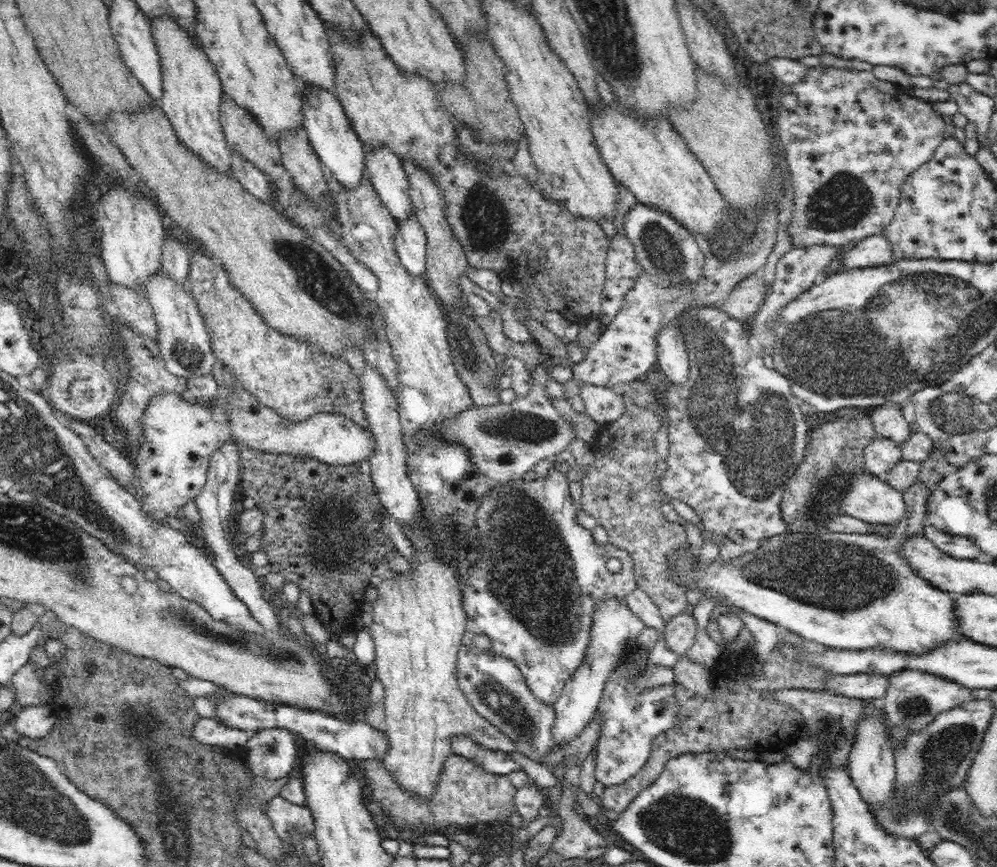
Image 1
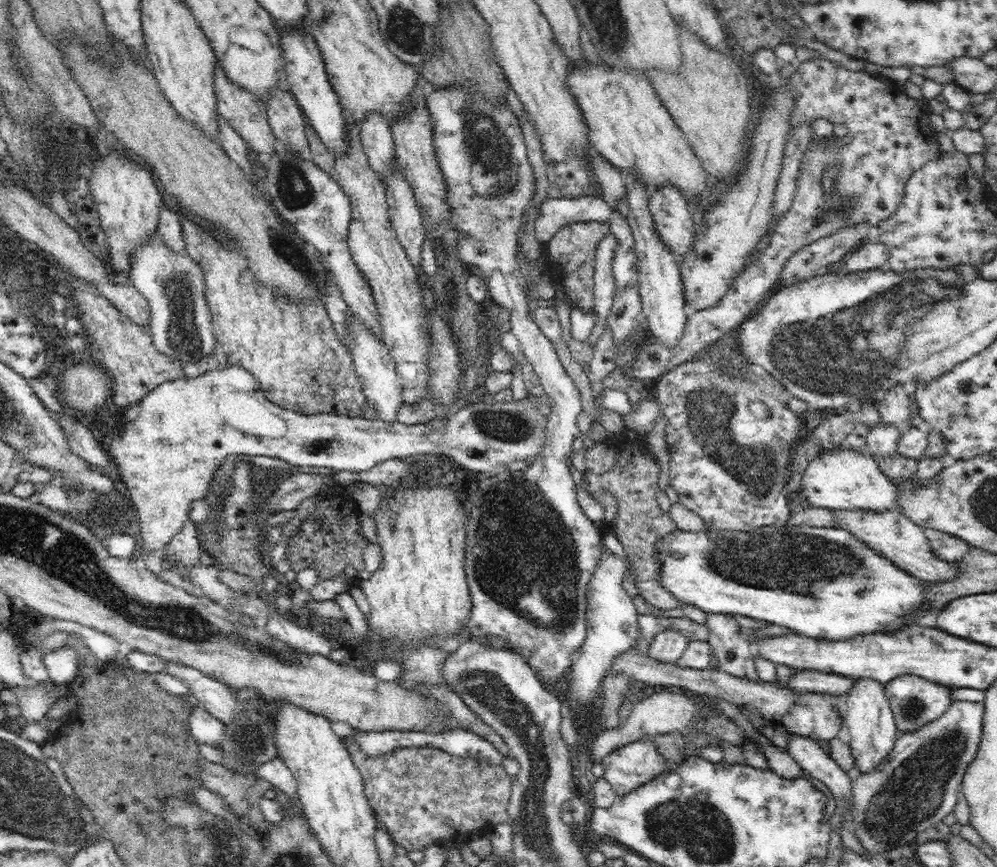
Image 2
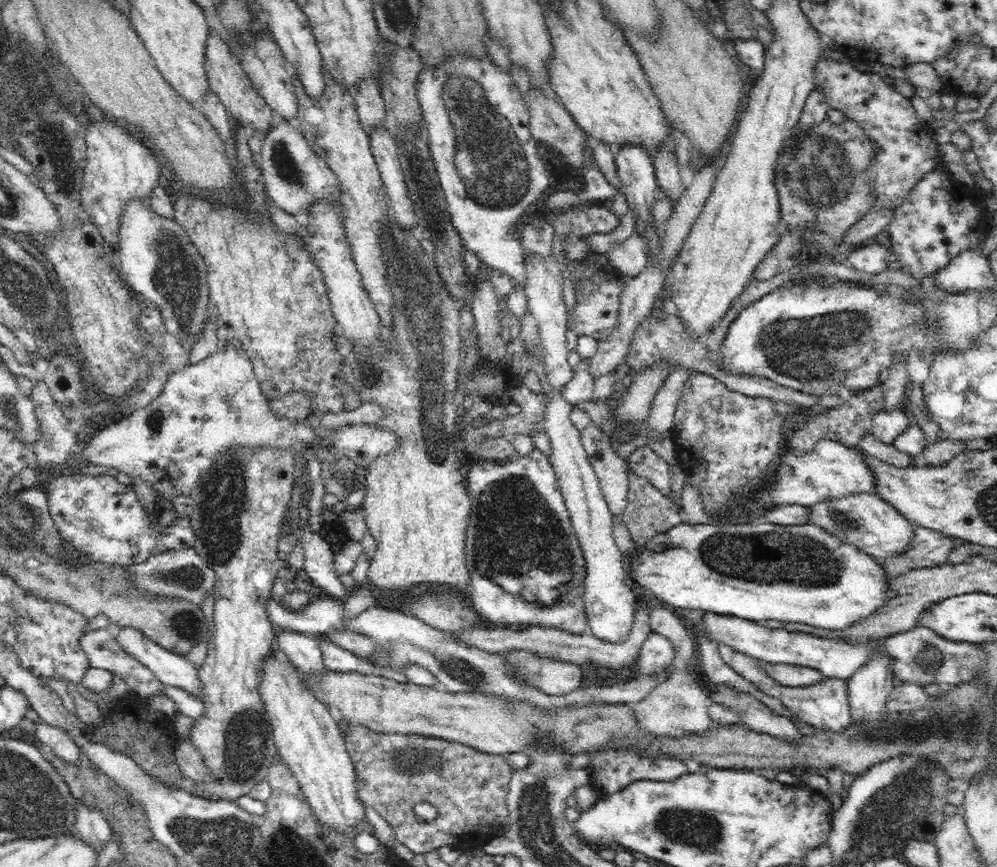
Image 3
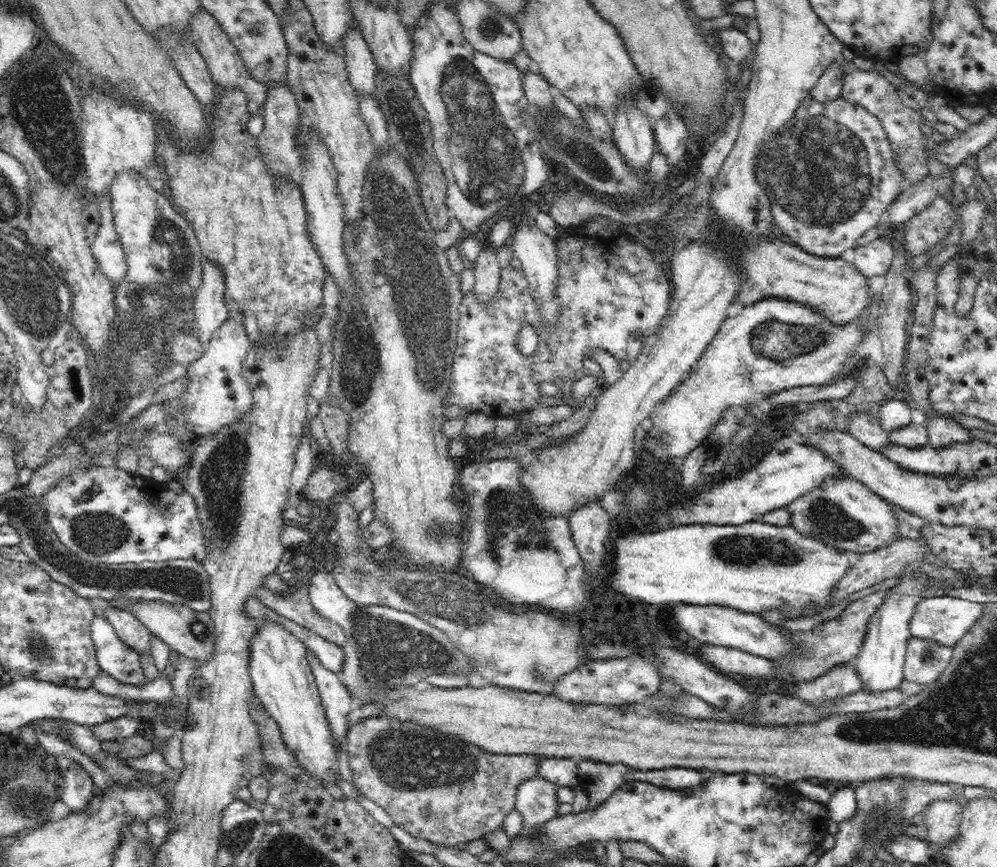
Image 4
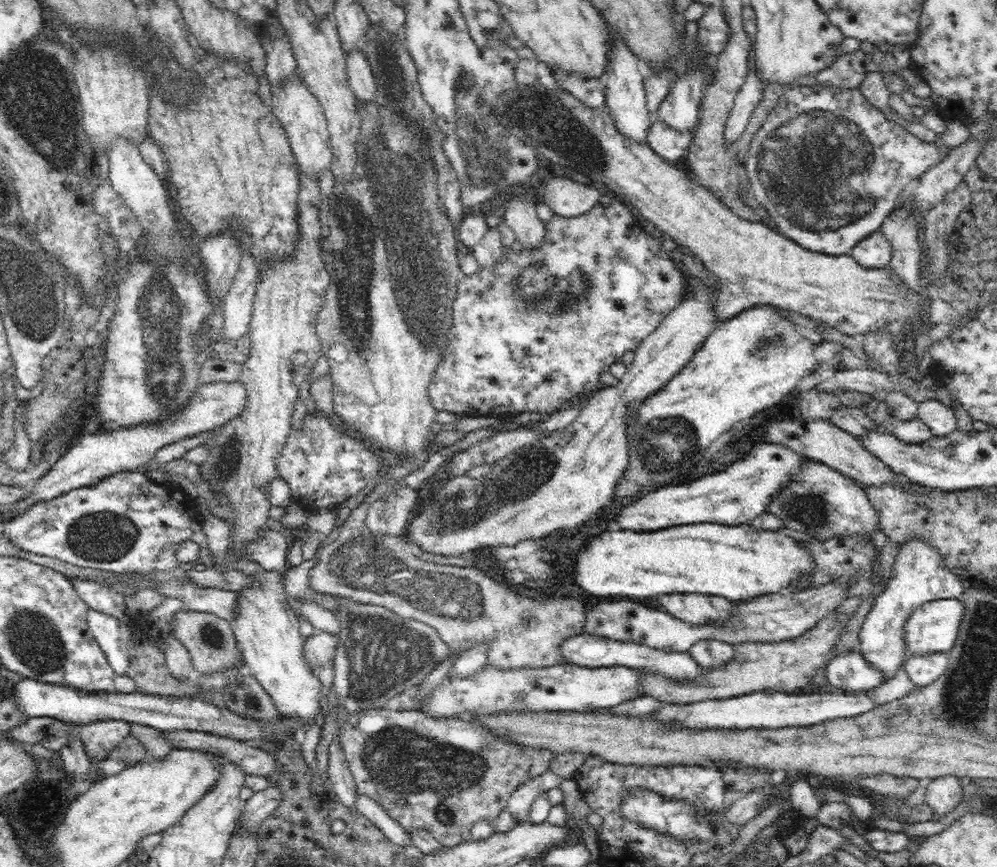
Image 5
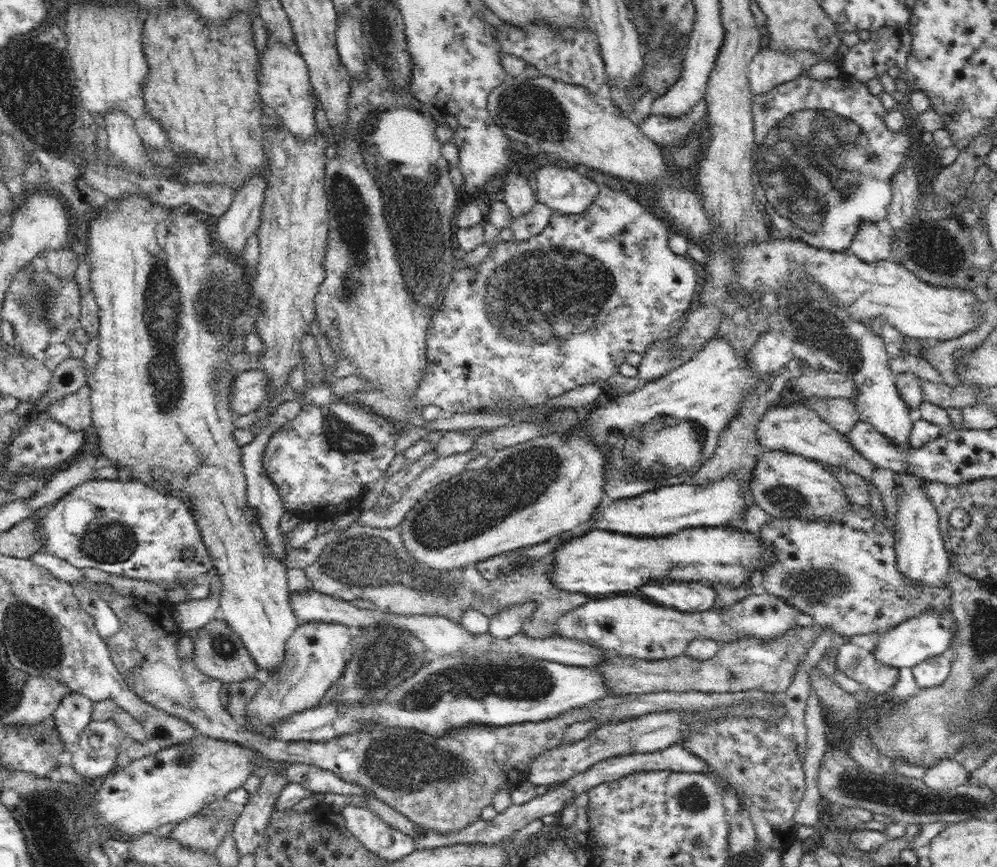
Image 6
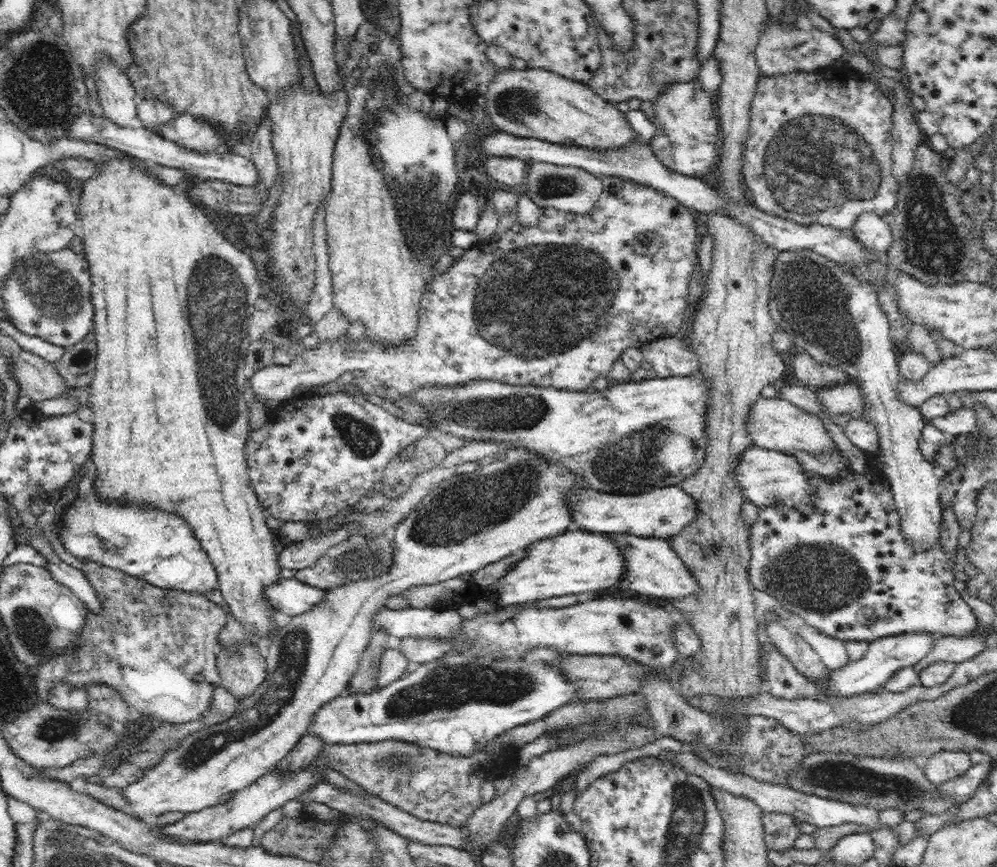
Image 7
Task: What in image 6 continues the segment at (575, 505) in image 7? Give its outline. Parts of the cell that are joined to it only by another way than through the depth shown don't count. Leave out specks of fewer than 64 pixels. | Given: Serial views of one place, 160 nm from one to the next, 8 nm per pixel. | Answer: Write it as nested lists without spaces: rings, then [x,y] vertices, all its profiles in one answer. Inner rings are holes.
[[[729,478],[704,488],[678,484],[660,488],[658,492],[642,493],[622,500],[608,502],[608,499],[603,499],[594,512],[594,528],[636,538],[672,537],[687,529],[719,527],[722,523],[728,522],[730,518],[736,516],[737,507],[744,504],[742,497],[743,494],[740,496],[738,491],[738,483]]]

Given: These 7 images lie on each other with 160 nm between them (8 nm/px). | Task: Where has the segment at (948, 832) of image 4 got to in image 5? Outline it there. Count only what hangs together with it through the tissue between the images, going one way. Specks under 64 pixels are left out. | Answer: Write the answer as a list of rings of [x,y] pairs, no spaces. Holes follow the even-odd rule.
[[[942,774],[932,778],[925,788],[925,801],[939,810],[940,818],[953,811],[962,800],[963,787],[960,776]]]

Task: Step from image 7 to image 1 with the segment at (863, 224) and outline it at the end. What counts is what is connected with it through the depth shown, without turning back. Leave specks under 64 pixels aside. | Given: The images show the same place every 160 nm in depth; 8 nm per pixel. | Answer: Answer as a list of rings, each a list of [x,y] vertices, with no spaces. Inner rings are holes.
[[[883,234],[874,235],[851,245],[842,254],[846,268],[866,268],[890,263],[892,247]]]

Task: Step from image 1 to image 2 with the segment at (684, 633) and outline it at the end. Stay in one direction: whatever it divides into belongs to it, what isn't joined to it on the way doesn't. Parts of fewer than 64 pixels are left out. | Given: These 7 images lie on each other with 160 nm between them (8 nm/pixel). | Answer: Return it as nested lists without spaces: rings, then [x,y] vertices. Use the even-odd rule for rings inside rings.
[[[668,629],[654,635],[646,654],[652,661],[675,663],[682,656],[688,643],[687,636],[674,629]]]

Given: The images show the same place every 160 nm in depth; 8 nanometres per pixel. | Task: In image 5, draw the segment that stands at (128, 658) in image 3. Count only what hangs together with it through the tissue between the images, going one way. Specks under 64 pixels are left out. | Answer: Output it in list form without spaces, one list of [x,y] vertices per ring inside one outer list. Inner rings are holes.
[[[88,606],[86,614],[88,628],[96,642],[103,647],[112,668],[117,675],[125,675],[128,657],[126,657],[124,640],[128,638],[128,624],[113,614]]]

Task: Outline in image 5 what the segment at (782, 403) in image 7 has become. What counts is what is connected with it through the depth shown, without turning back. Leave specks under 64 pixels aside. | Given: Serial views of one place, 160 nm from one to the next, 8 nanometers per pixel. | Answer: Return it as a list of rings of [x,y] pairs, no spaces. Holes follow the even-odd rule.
[[[800,415],[797,418],[774,420],[774,422],[766,424],[764,440],[770,444],[782,445],[816,462],[827,464],[845,477],[850,477],[857,484],[880,484],[888,482],[894,477],[894,474],[888,471],[888,467],[881,464],[876,457],[873,457],[868,450],[860,445],[853,434],[838,428],[826,418],[808,418]]]

